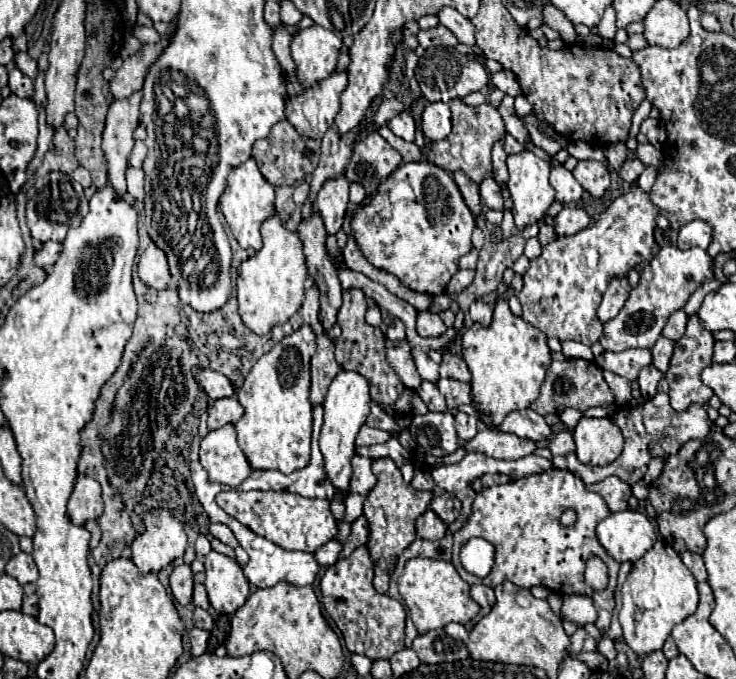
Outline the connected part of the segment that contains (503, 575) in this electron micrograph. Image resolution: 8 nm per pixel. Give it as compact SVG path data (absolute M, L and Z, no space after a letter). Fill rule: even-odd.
M549 469L539 475L523 477L517 481L509 481L505 485L493 485L477 493L473 501L471 515L467 517L465 525L453 533L453 567L461 575L463 581L469 585L483 583L487 587L495 587L503 581L511 581L523 589L531 589L535 585L547 587L551 591L559 591L561 595L587 595L595 601L599 611L597 629L601 633L607 631L613 611L613 591L617 583L619 563L611 559L605 549L599 545L595 537L595 527L599 521L609 517L611 511L603 497L589 491L585 483L575 477L571 471L565 469ZM565 509L577 511L577 521L573 527L561 527L559 517ZM483 537L495 547L495 565L485 579L479 579L467 573L459 563L461 547L473 539ZM589 557L599 557L607 565L609 585L603 591L595 591L585 583L585 565Z

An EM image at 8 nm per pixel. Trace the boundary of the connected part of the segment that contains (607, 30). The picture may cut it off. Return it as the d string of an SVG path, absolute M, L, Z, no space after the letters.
M607 7L603 17L601 17L601 23L597 25L597 33L603 39L613 39L615 31L617 31L617 27L615 27L615 11L613 11L613 7Z

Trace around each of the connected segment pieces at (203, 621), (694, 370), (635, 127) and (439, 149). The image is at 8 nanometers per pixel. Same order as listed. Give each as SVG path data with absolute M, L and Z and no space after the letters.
M201 607L193 609L193 623L195 623L195 627L205 629L205 631L213 629L213 617L205 609L201 609Z
M691 315L687 321L687 329L685 335L675 343L675 353L671 357L669 369L665 373L665 379L669 383L669 397L671 397L671 407L675 411L685 411L691 403L701 403L705 405L709 401L709 397L713 395L713 391L709 387L705 387L699 379L699 373L703 369L703 365L711 365L711 355L713 355L713 333L709 333L697 315Z
M645 99L645 101L639 105L639 109L635 111L635 117L633 117L633 125L631 125L631 137L635 137L635 135L639 133L639 125L641 125L641 121L643 121L643 119L647 119L647 117L649 117L651 109L653 109L653 105L651 105L651 101L649 101L649 99Z
M461 99L451 101L451 111L453 111L453 131L449 137L441 141L431 141L431 153L433 153L433 163L449 173L463 171L471 181L481 185L483 179L493 177L493 167L491 167L491 147L493 143L505 135L505 125L497 109L489 103L483 103L479 107L465 105Z

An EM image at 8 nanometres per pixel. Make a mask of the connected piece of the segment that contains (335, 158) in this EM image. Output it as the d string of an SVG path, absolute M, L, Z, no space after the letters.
M329 129L321 141L321 159L319 159L319 165L317 169L313 171L311 175L311 191L309 191L309 197L305 201L305 205L301 207L301 221L309 219L313 213L315 213L315 207L313 207L313 201L319 193L319 189L323 187L323 183L327 179L337 179L339 175L343 175L345 167L347 167L347 161L351 159L351 149L353 149L353 143L355 139L359 137L359 129L353 129L347 137L337 137L335 129Z

